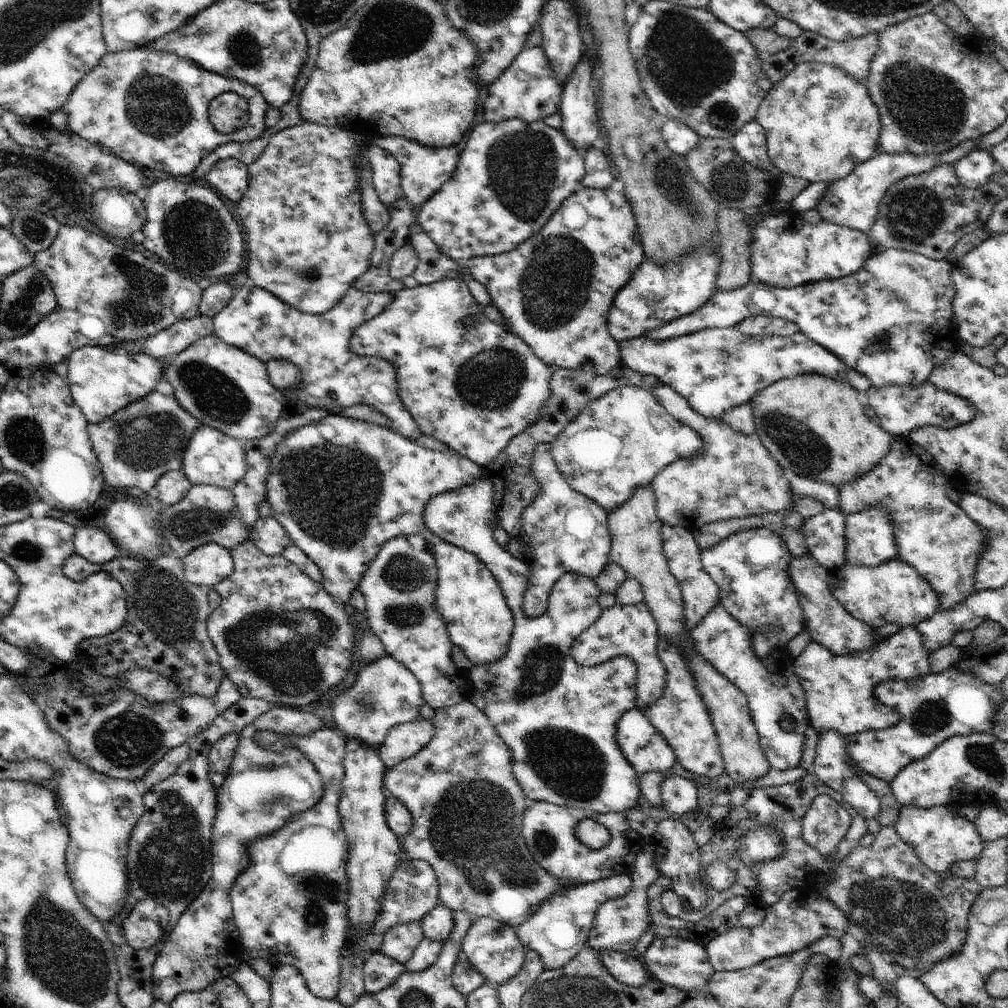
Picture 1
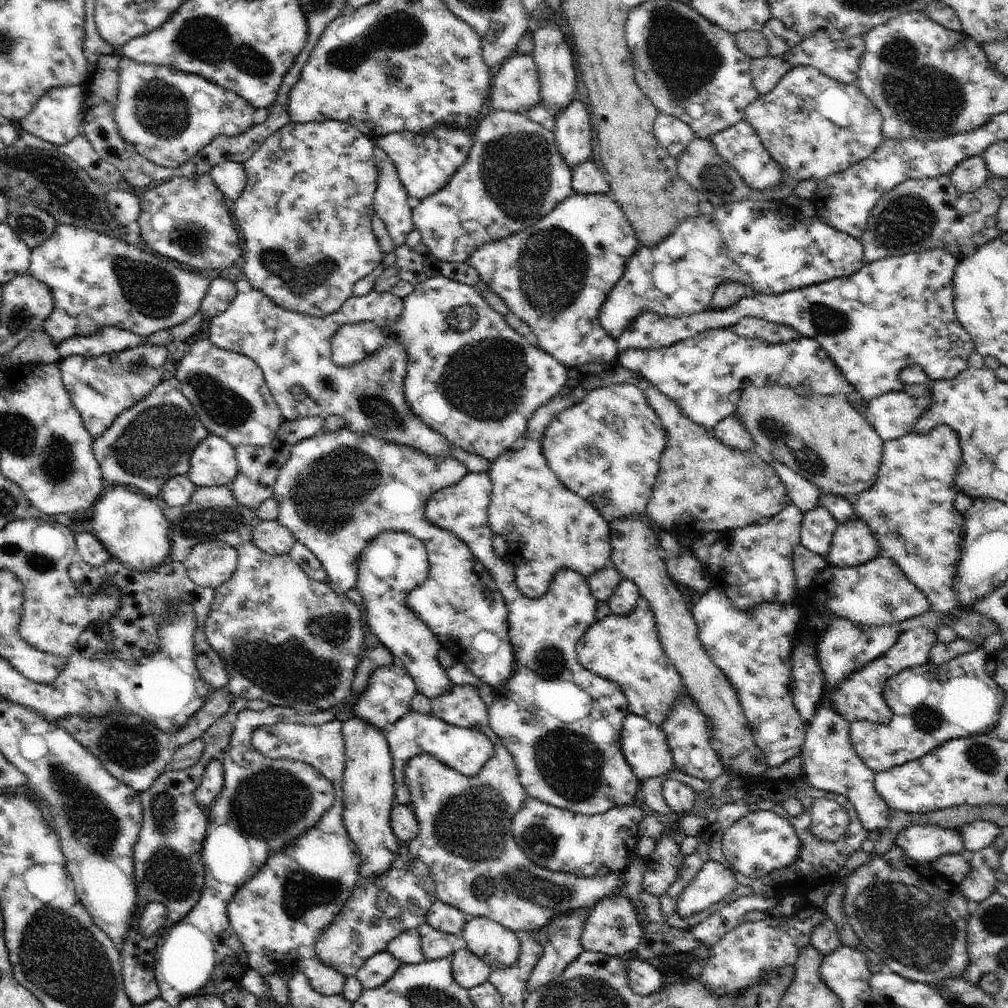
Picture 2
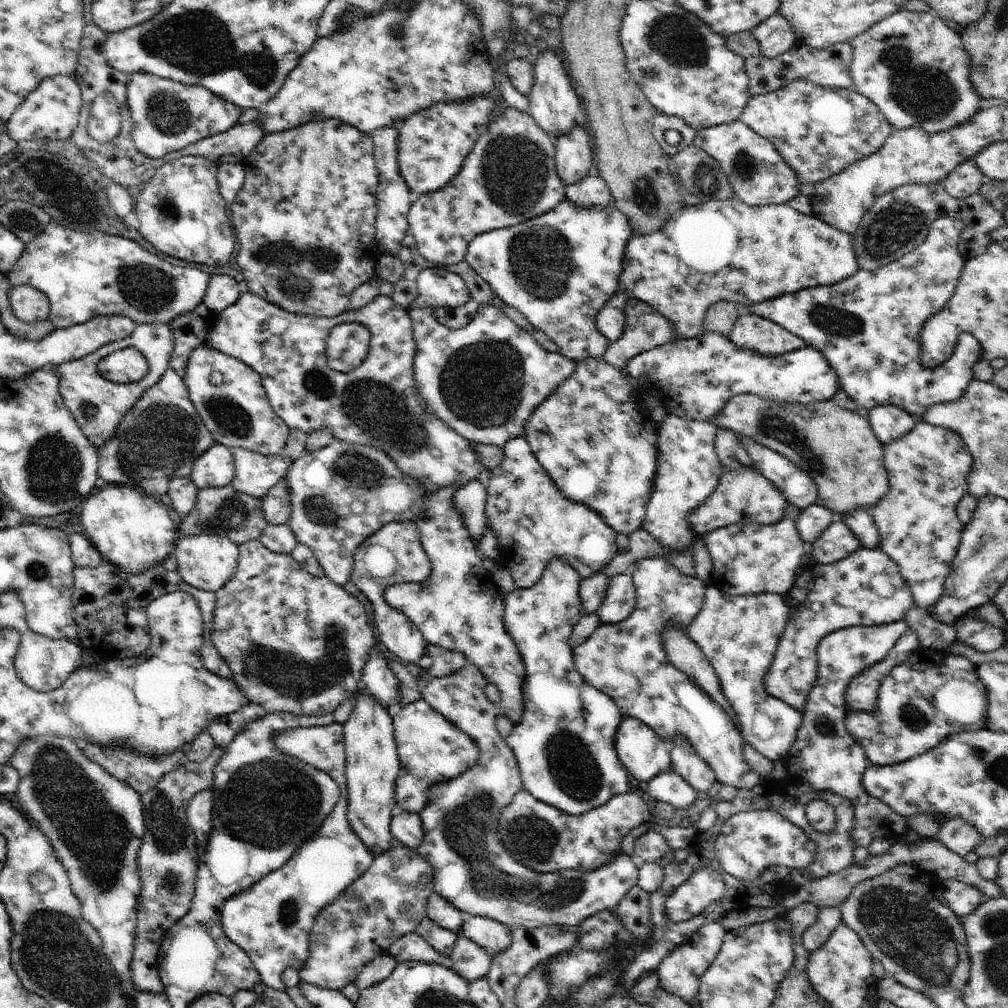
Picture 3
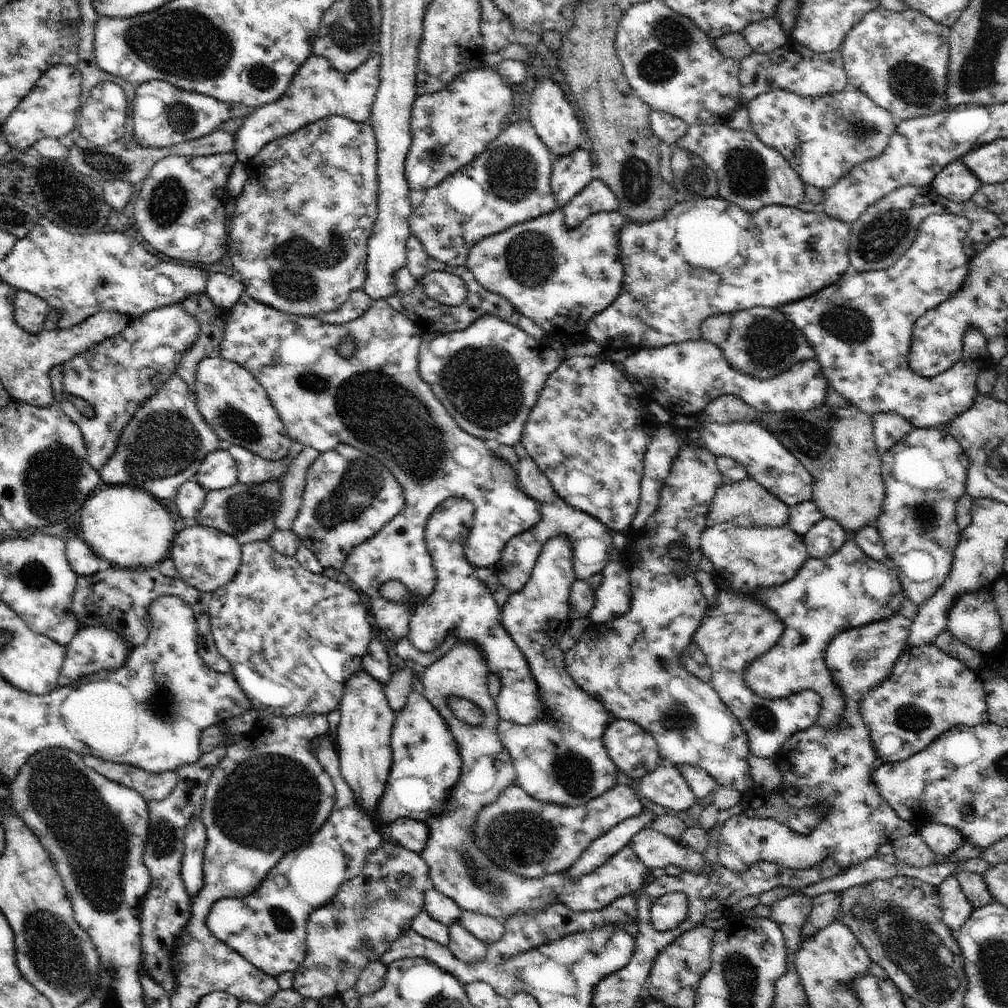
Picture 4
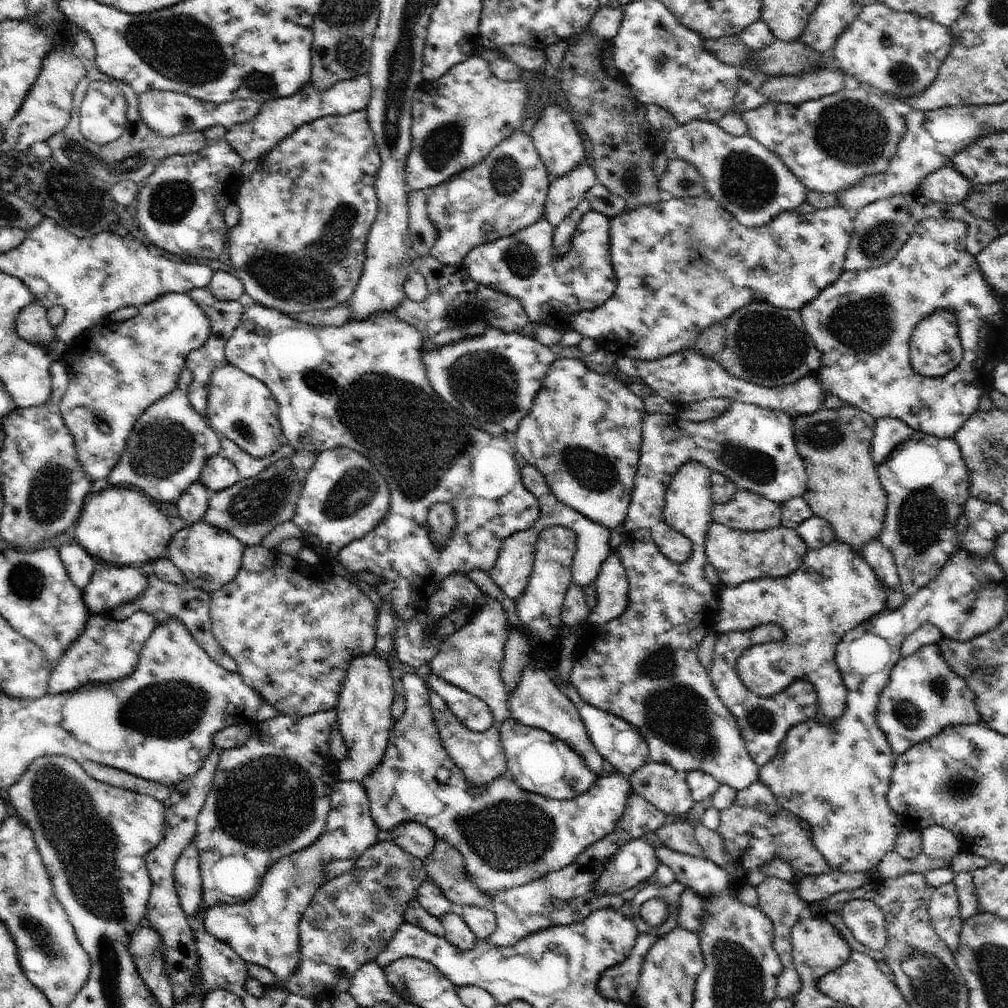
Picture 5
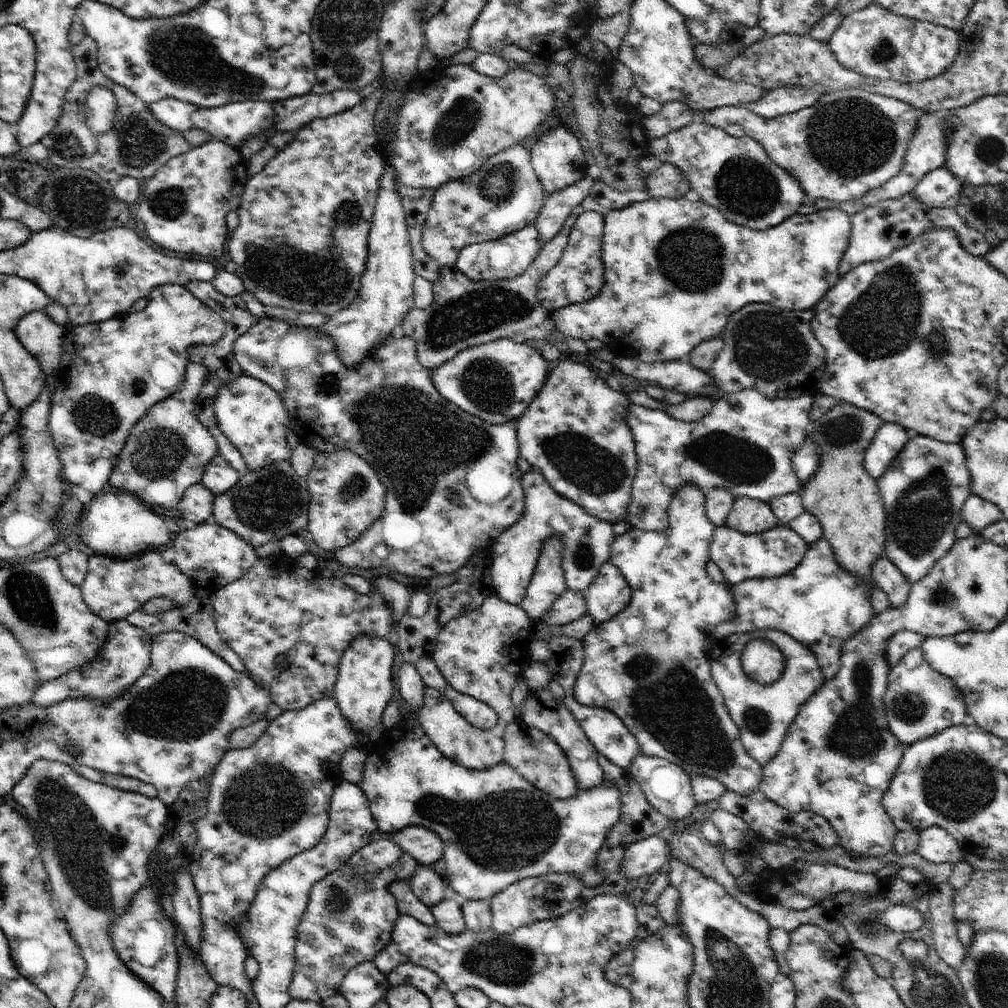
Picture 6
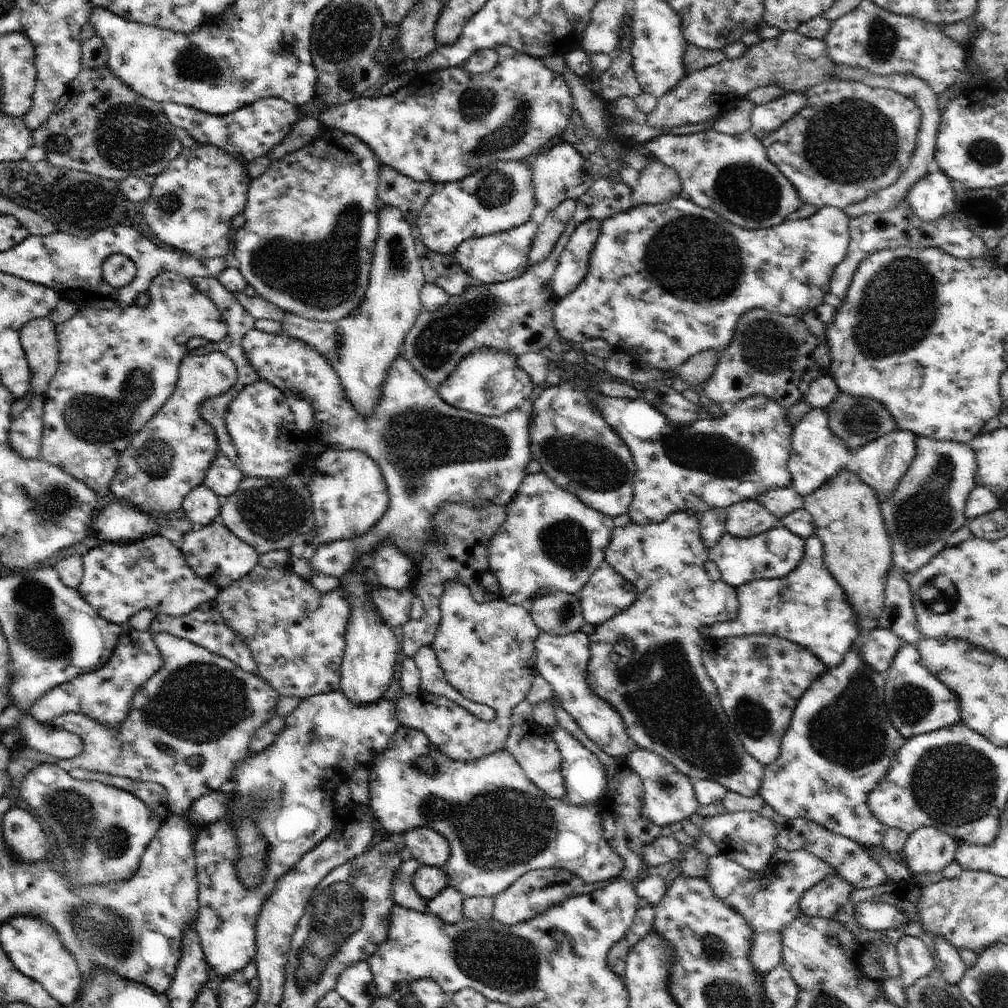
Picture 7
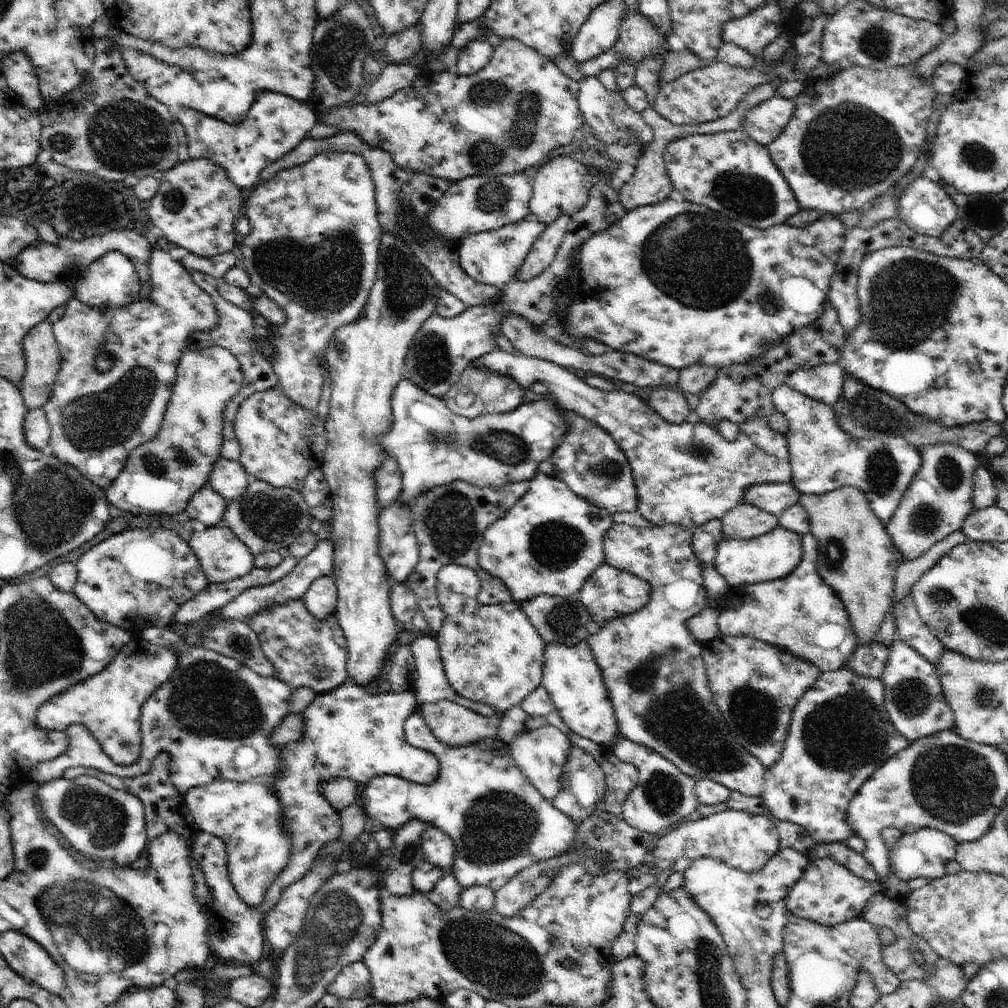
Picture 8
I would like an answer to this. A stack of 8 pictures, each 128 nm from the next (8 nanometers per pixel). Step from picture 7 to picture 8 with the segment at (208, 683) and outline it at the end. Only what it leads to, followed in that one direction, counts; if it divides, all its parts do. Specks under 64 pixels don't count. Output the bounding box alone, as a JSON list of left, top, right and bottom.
[30,627,292,796]

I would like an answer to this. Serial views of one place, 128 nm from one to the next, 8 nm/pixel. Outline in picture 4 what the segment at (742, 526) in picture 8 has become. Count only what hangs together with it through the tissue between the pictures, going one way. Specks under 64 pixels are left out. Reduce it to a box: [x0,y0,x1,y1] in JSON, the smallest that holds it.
[706,478,790,528]

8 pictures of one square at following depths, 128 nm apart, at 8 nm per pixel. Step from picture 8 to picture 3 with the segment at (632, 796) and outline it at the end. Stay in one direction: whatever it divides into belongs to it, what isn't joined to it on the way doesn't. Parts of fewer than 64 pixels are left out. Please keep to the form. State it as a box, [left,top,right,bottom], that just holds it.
[643,770,696,810]

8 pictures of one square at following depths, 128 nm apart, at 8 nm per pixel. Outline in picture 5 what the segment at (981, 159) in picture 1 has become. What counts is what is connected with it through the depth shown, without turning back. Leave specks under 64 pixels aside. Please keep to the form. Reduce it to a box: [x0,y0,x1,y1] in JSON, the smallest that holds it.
[920,164,972,204]

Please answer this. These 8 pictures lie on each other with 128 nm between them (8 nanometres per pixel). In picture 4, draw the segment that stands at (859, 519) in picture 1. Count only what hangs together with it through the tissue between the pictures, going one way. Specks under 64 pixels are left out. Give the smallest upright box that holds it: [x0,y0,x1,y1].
[803,519,851,560]

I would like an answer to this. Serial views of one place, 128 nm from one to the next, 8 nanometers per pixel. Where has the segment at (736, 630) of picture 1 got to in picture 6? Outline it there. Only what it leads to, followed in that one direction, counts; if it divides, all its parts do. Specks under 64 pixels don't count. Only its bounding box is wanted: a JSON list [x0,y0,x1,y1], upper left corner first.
[706,629,824,768]

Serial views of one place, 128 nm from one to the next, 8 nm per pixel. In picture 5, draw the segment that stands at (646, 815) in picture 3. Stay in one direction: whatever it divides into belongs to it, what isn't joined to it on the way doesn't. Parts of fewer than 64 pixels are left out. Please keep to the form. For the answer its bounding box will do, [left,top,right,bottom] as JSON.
[361,673,632,894]

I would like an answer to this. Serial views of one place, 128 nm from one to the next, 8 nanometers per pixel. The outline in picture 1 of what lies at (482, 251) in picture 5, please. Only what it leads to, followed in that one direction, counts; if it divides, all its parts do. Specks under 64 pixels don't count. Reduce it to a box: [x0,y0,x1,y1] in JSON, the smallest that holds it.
[463,188,645,376]

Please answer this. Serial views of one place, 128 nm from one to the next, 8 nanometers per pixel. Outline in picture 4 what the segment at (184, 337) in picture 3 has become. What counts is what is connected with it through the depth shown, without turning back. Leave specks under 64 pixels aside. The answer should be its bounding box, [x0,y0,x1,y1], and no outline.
[176,294,230,393]

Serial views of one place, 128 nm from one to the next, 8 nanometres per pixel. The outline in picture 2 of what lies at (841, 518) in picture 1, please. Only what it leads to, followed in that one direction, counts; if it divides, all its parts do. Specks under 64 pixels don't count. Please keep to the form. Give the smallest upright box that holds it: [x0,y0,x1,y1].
[800,504,838,558]

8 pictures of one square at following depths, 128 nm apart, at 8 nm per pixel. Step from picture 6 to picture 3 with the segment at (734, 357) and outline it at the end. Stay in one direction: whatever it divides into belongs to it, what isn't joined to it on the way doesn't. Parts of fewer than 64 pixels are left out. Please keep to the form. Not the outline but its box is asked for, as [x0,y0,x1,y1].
[728,314,807,356]

